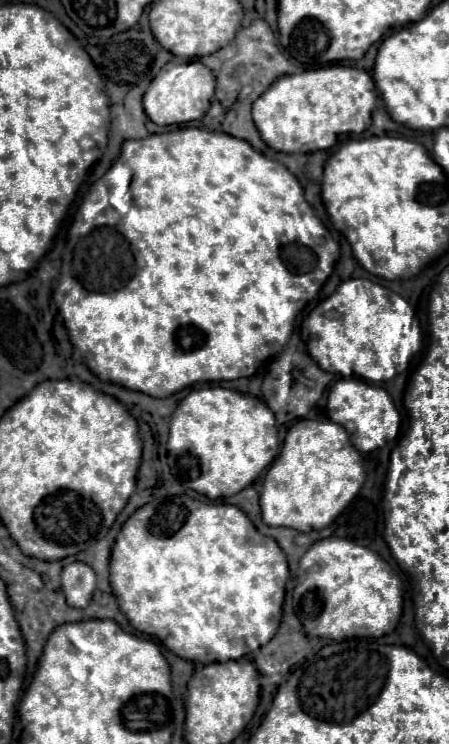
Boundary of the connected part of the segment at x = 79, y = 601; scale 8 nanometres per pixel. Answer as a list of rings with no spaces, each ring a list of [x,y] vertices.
[[[73,562],[61,572],[61,590],[67,604],[73,608],[85,608],[95,590],[95,572],[83,562]]]

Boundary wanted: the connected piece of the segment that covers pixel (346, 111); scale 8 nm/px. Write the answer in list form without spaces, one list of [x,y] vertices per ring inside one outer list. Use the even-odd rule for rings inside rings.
[[[329,66],[319,70],[305,70],[293,76],[281,76],[267,92],[253,102],[253,122],[263,142],[277,152],[317,152],[331,148],[341,134],[361,134],[371,126],[371,112],[377,102],[373,78],[355,66]]]

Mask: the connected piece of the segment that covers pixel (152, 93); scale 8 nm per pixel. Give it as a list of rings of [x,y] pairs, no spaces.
[[[199,60],[183,62],[183,64],[169,62],[161,68],[161,72],[149,84],[149,88],[143,96],[143,108],[145,108],[147,116],[157,126],[169,126],[169,124],[183,124],[183,122],[189,122],[189,120],[201,120],[209,110],[209,102],[213,98],[213,92],[215,92],[215,76]]]

